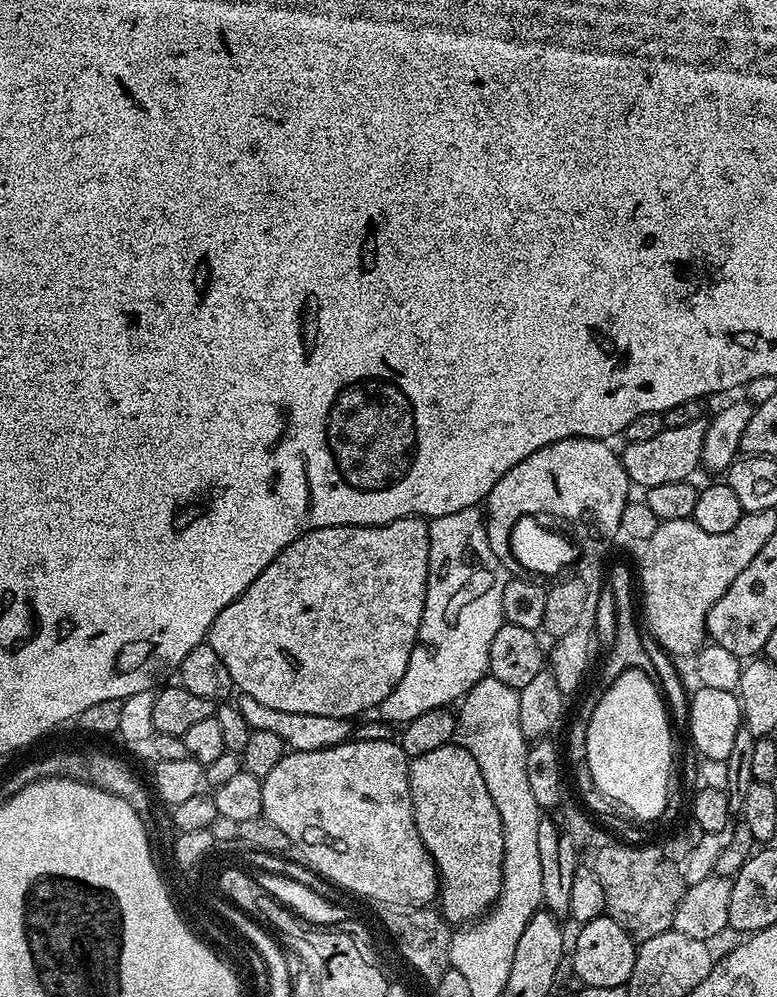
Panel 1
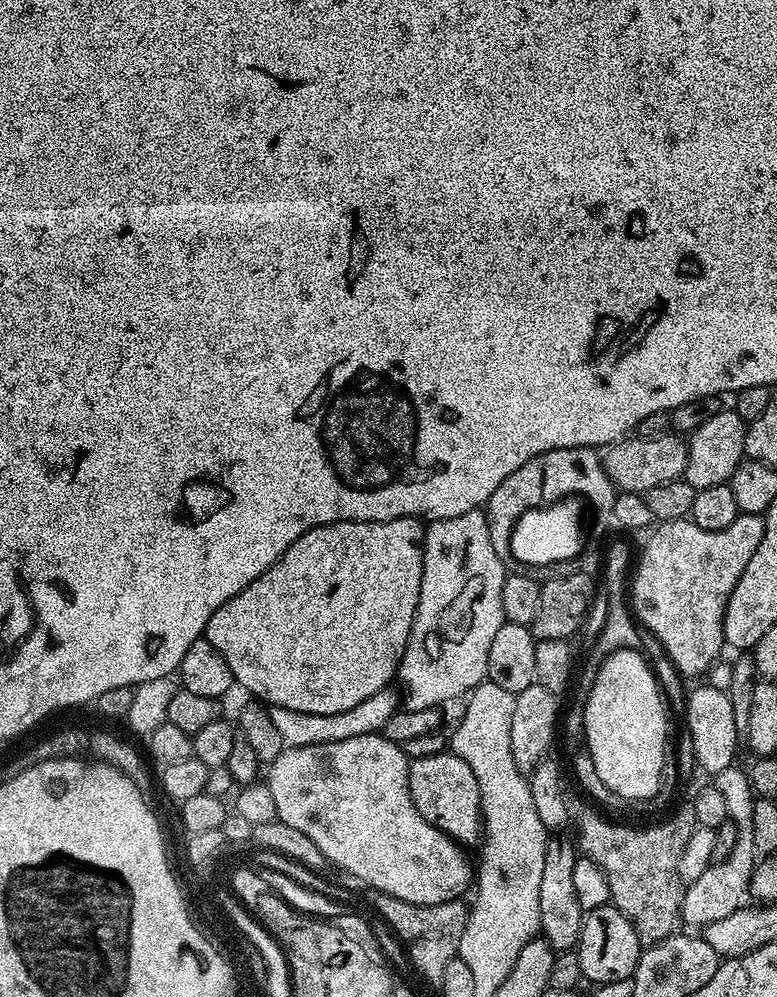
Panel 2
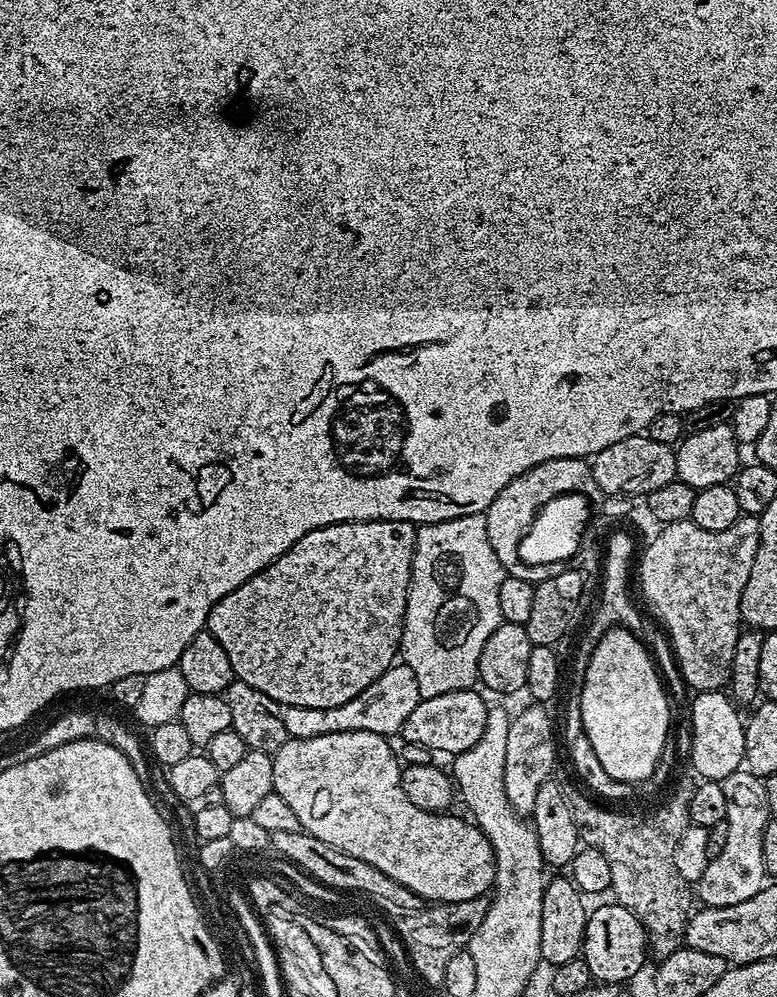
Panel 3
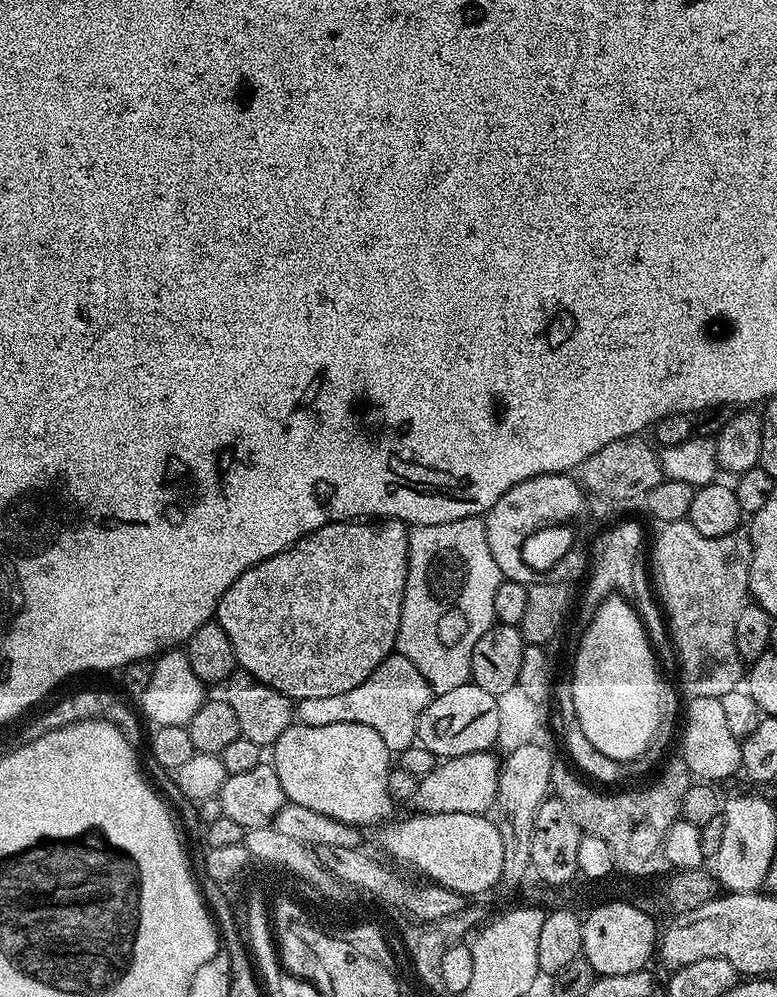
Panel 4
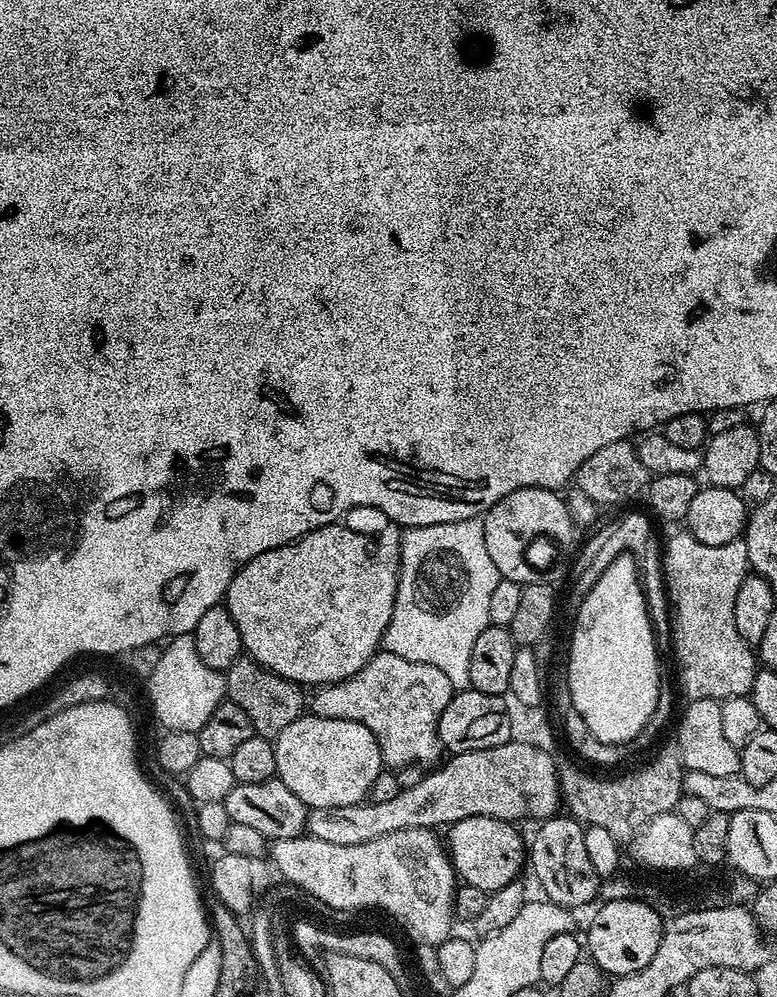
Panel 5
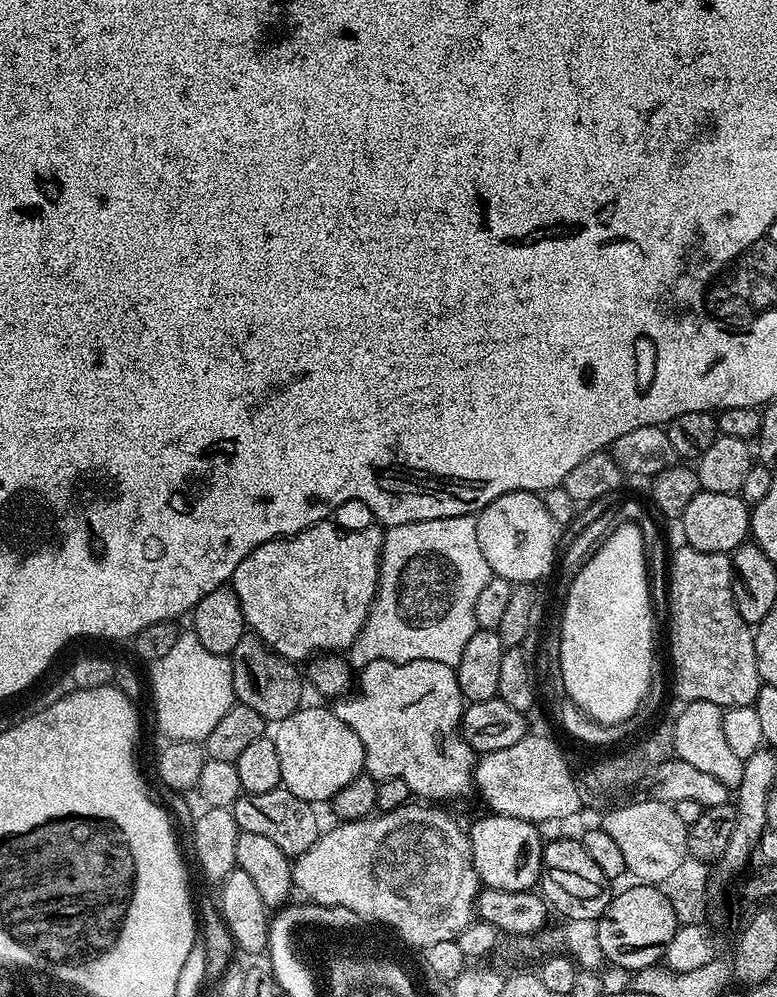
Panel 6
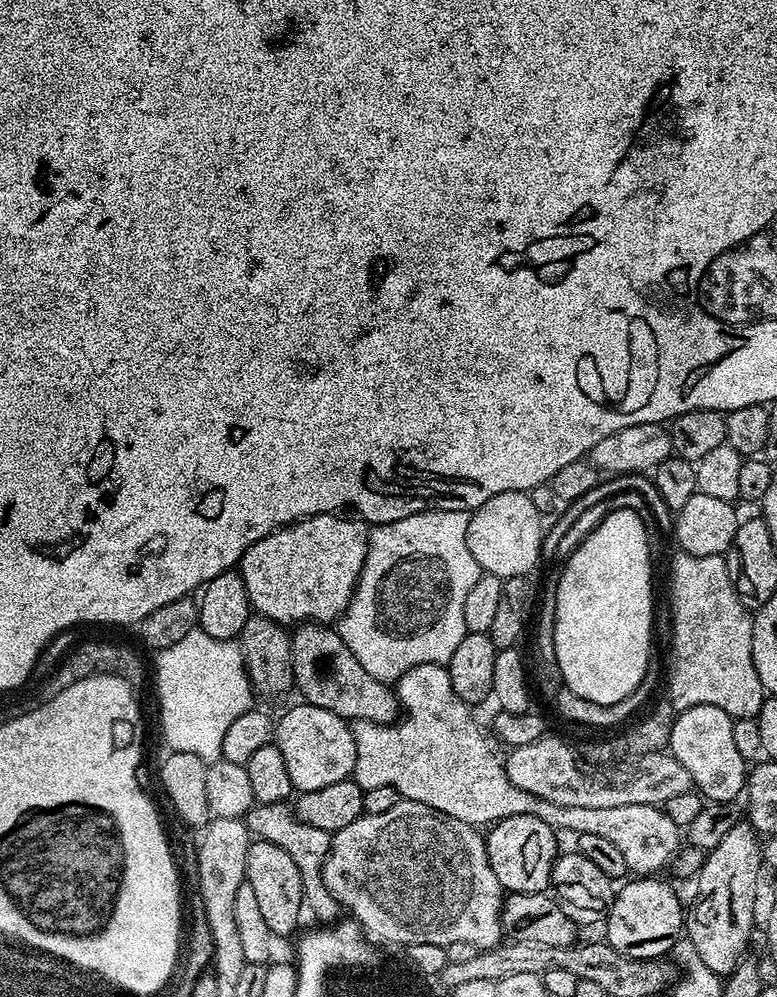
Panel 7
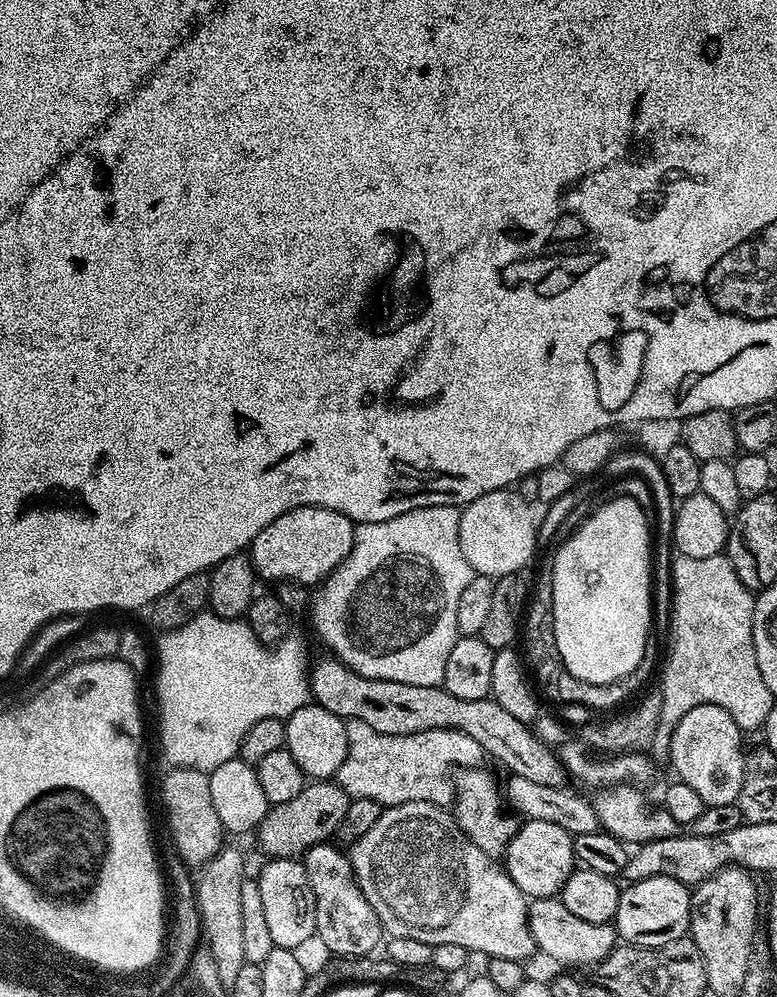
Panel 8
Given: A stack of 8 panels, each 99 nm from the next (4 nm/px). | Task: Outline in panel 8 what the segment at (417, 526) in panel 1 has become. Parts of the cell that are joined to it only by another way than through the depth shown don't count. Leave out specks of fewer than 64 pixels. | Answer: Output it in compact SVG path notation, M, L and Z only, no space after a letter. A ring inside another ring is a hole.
M302 506L274 518L250 545L252 565L261 581L292 581L305 586L323 584L333 570L350 554L356 529L354 521L338 510Z

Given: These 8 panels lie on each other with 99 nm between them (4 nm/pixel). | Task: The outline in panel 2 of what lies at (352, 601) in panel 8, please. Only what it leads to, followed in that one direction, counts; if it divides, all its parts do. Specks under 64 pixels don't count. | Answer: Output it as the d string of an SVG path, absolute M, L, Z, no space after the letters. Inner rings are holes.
M475 508L466 514L441 516L433 519L424 529L424 569L418 610L410 630L408 645L400 663L399 683L404 683L402 704L410 710L439 709L447 700L467 697L472 689L483 684L488 675L490 646L494 634L506 623L502 610L502 582L506 565L494 554L490 542L487 515Z

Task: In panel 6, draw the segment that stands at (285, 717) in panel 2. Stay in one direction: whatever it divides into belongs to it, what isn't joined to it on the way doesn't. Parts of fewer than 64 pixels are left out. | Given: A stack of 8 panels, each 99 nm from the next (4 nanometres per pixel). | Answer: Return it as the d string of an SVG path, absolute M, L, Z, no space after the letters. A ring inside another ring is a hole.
M375 660L363 665L358 672L358 683L353 691L339 697L331 705L332 712L362 742L364 772L378 782L390 778L402 778L410 786L413 797L428 802L456 800L474 784L474 753L460 734L460 719L464 717L466 701L456 681L456 669L442 662L415 660L414 662L390 662Z

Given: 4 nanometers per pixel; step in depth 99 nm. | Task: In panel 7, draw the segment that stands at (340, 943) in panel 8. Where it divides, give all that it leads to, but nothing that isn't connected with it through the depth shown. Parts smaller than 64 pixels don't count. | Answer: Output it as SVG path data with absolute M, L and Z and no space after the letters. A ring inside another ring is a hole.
M291 803L283 804L256 804L251 808L246 817L248 831L253 837L270 842L274 846L282 846L290 858L294 858L294 866L298 866L298 874L302 874L302 886L304 887L304 902L307 911L312 911L313 921L321 925L329 925L341 919L342 907L334 894L326 886L323 880L324 860L331 849L333 833L326 830L318 830L318 826L310 826L302 822L294 814Z

